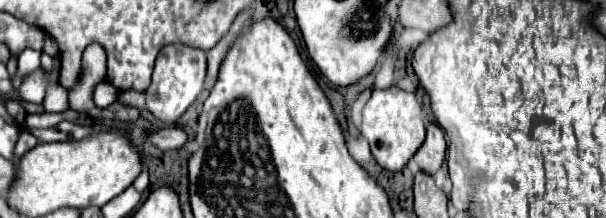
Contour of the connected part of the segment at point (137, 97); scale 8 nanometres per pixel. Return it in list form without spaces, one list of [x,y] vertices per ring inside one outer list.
[[[123,91],[123,93],[119,93],[119,101],[123,105],[129,103],[129,105],[135,105],[139,109],[145,109],[145,95],[139,91]]]

